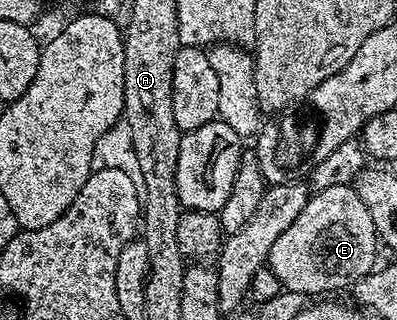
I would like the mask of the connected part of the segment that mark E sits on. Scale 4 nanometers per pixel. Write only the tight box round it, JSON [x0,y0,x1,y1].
[267,185,379,295]

